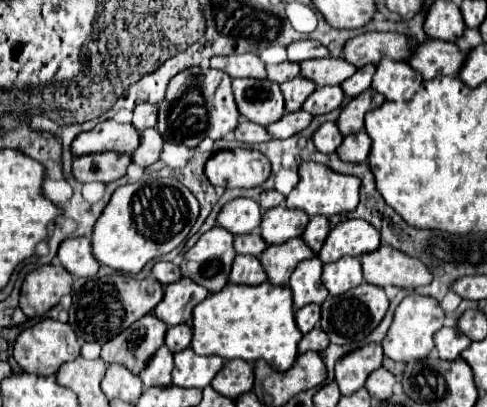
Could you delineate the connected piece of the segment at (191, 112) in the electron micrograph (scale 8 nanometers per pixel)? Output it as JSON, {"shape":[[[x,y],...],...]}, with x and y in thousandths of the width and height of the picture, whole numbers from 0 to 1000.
{"shape":[[[402,165],[378,170],[378,179],[361,179],[353,199],[345,199],[341,238],[324,258],[324,327],[345,351],[366,351],[378,361],[402,361],[419,337],[456,342],[489,307],[489,268],[480,253],[472,189],[460,174],[435,165]]]}

